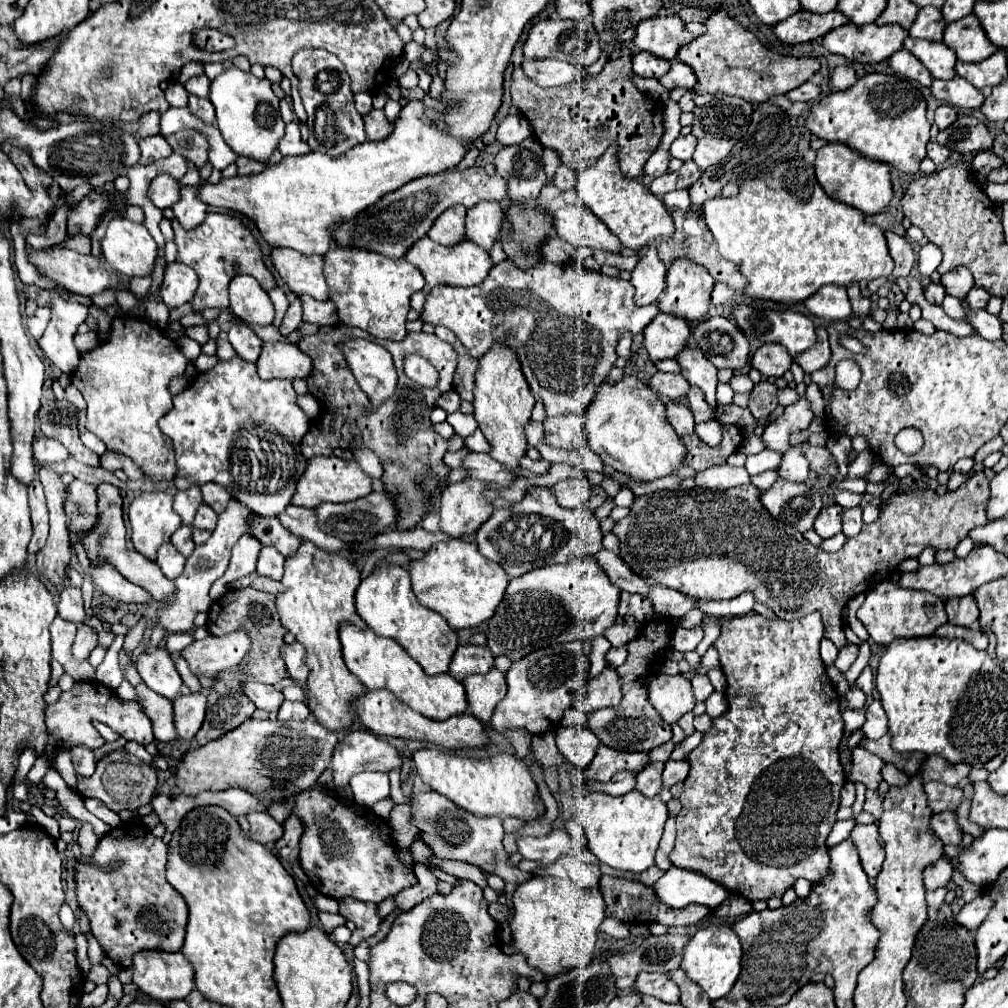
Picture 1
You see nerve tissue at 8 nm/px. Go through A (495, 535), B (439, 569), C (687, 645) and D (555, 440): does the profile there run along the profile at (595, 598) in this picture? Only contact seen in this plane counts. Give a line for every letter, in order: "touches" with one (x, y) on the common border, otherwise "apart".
A: touches (552, 564)
B: touches (500, 601)
C: apart
D: apart

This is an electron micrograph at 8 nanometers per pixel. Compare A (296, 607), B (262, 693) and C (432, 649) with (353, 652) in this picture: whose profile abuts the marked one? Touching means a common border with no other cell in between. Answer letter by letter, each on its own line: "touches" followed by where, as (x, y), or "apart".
A: touches (342, 652)
B: apart
C: touches (406, 653)

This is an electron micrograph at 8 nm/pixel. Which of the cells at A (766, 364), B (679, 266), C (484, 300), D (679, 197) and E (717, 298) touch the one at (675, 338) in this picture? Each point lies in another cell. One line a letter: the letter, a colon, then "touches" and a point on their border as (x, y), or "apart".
A: apart
B: touches (674, 315)
C: touches (650, 320)
D: apart
E: apart

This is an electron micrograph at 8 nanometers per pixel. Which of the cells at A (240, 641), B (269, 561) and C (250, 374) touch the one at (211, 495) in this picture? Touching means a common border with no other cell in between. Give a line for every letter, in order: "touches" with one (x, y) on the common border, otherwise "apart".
A: apart
B: apart
C: touches (221, 484)

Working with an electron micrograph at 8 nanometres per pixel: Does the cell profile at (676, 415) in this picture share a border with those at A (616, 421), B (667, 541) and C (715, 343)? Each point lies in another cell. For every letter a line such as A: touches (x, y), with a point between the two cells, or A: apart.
A: touches (669, 423)
B: apart
C: apart

